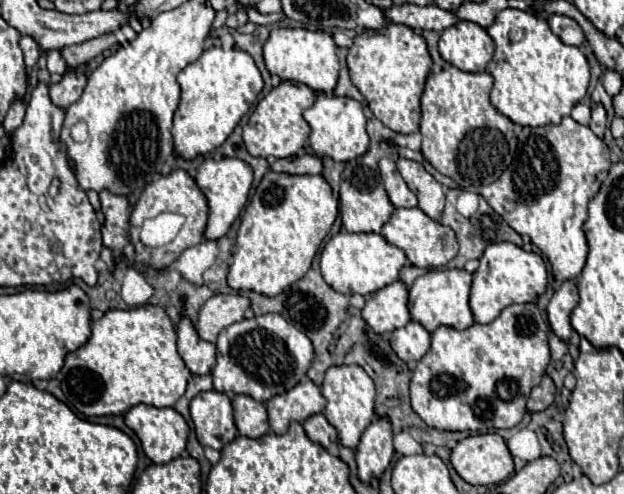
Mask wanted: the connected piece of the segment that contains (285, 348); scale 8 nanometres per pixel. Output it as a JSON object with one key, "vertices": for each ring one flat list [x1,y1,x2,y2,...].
{"vertices":[[279,314,253,316,221,330,217,342,217,364,211,372,217,392,245,394,257,402,267,402,305,380,313,362,311,340]]}

